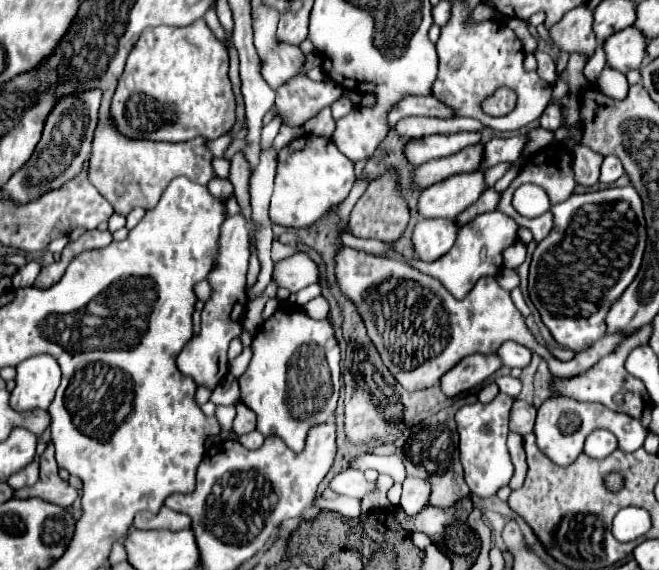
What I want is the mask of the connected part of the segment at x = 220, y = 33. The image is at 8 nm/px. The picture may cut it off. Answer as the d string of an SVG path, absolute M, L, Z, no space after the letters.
M215 6L207 10L207 14L205 14L205 22L207 22L207 26L213 30L213 34L215 34L219 40L225 42L225 30L223 30L221 24L219 24L219 18L217 18L217 12L215 12Z

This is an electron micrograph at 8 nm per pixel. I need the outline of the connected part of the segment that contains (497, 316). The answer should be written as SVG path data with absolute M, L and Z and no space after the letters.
M341 248L337 254L337 280L341 290L357 304L369 338L377 346L385 366L409 392L435 386L461 358L473 352L495 352L507 340L519 342L539 354L549 364L549 370L557 380L567 380L587 372L603 356L613 352L621 340L625 340L625 336L603 336L571 360L559 362L533 338L525 318L517 312L515 304L511 304L509 292L491 276L479 280L465 300L453 300L439 280L415 270L407 262Z

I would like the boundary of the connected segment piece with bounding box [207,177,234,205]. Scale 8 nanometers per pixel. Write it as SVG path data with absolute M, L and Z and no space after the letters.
M216 177L209 182L207 187L209 192L213 196L215 196L218 200L221 200L221 202L223 202L223 205L225 205L227 198L231 196L231 194L234 194L234 188L231 182L221 182L221 181L229 180Z

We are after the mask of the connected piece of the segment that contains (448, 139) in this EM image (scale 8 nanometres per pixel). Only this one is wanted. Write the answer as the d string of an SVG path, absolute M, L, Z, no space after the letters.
M455 132L455 134L431 134L423 136L419 140L411 140L405 144L403 154L413 164L419 166L433 158L445 158L451 154L457 154L459 150L479 144L481 134L479 132Z

